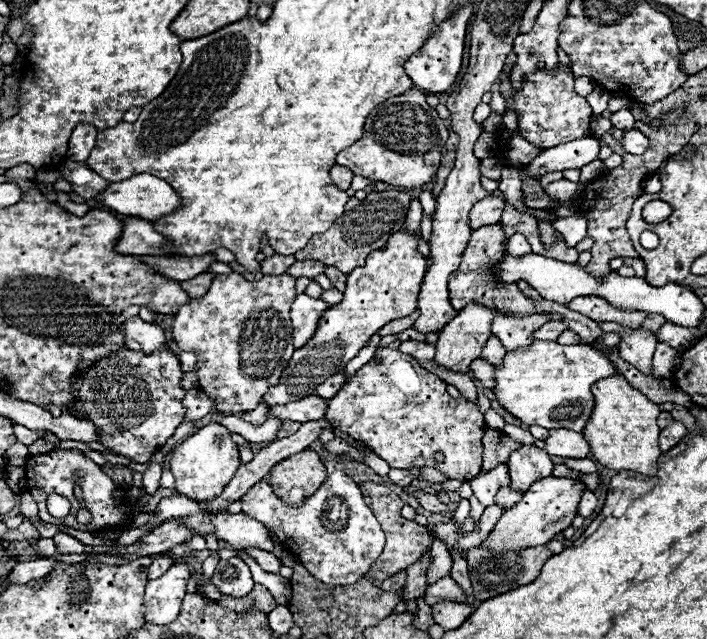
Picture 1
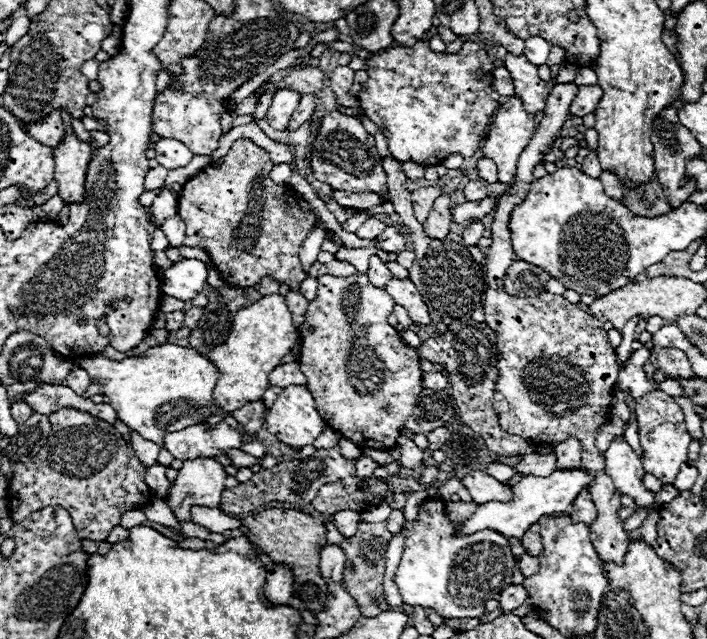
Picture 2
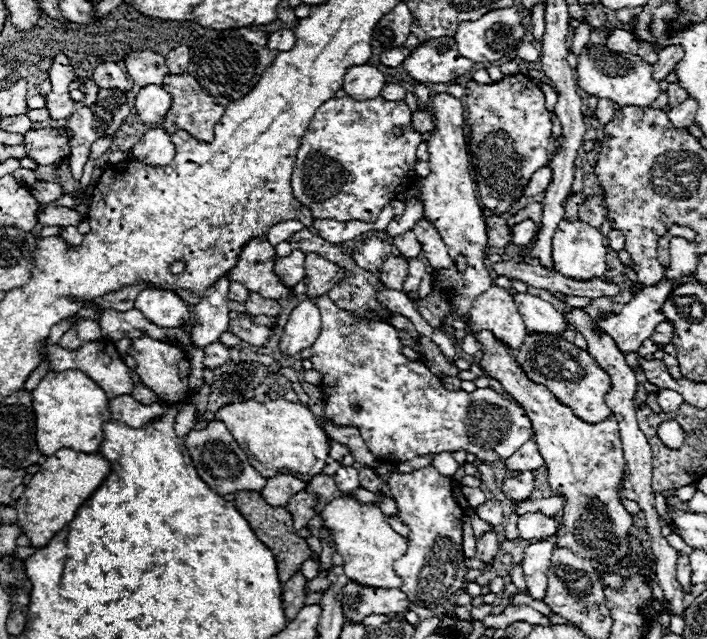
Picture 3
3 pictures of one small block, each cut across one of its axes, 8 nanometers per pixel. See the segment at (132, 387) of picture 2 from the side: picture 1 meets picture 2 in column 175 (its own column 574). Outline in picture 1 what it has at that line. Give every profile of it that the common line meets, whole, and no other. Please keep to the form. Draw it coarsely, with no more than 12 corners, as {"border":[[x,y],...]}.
{"border":[[532,342],[496,368],[526,426],[582,432],[592,384],[620,374],[588,344]]}

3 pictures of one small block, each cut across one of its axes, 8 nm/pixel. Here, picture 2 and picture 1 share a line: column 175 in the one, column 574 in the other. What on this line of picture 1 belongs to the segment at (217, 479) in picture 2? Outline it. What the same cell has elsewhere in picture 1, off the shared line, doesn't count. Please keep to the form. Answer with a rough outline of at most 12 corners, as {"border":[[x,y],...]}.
{"border":[[548,476],[508,508],[480,546],[540,546],[570,526],[584,484]]}

